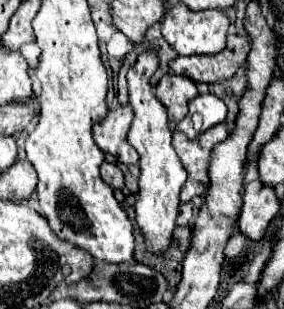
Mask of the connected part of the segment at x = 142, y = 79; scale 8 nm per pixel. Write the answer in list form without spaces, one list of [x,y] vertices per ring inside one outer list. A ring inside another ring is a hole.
[[[153,50],[143,52],[137,62],[127,72],[129,82],[129,104],[135,110],[133,124],[129,128],[127,140],[139,152],[141,176],[139,176],[139,194],[135,202],[135,224],[139,226],[145,248],[151,254],[163,254],[171,246],[171,236],[175,230],[175,218],[179,214],[179,192],[187,180],[187,172],[171,146],[171,130],[167,126],[167,110],[153,94],[149,84],[151,76],[157,70],[157,54]]]

